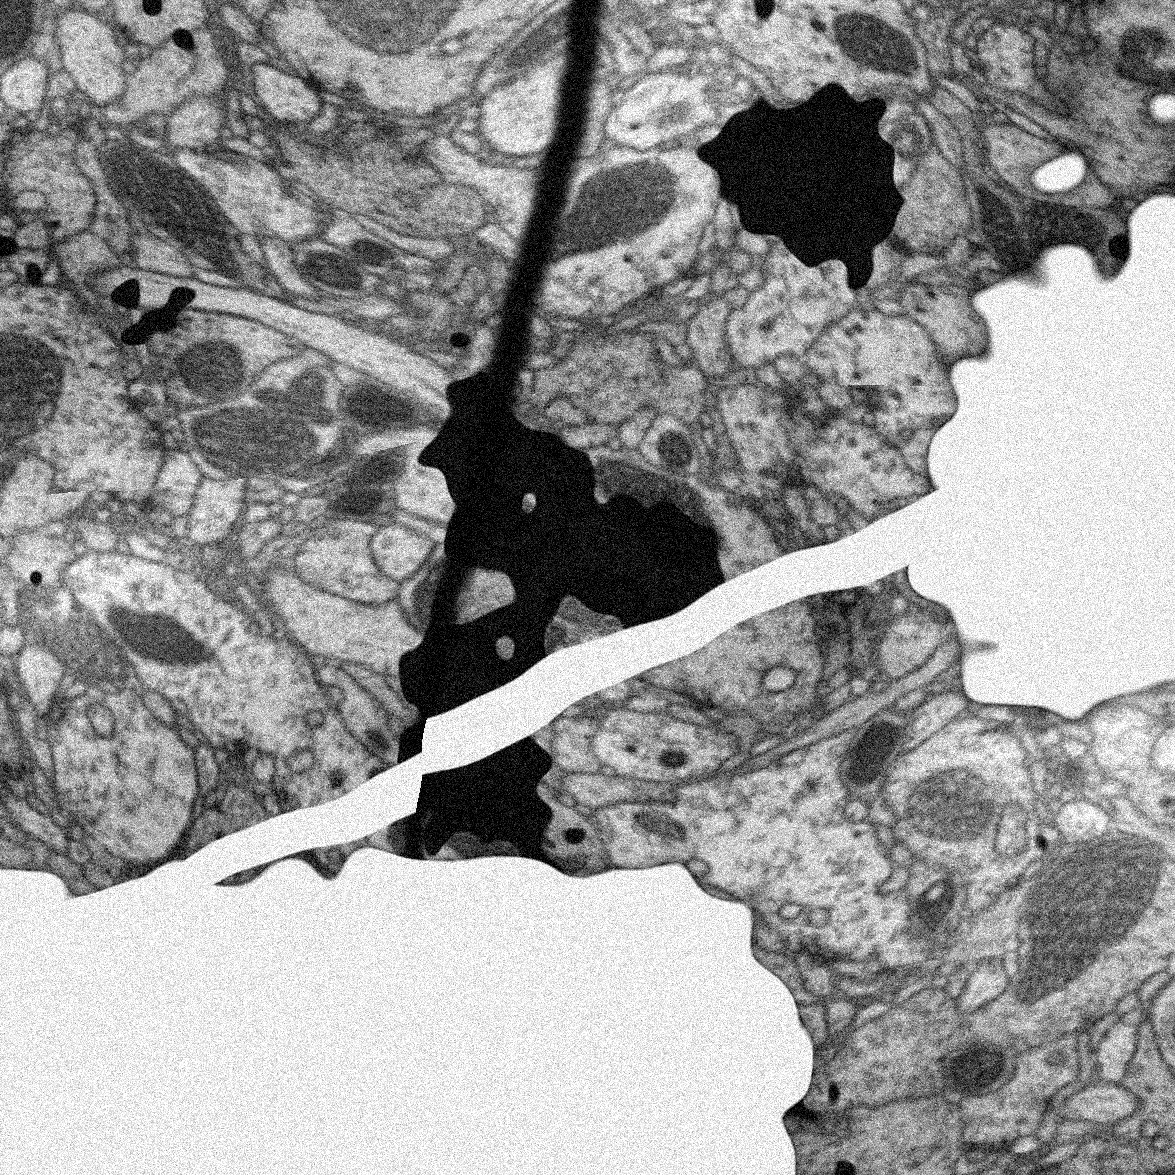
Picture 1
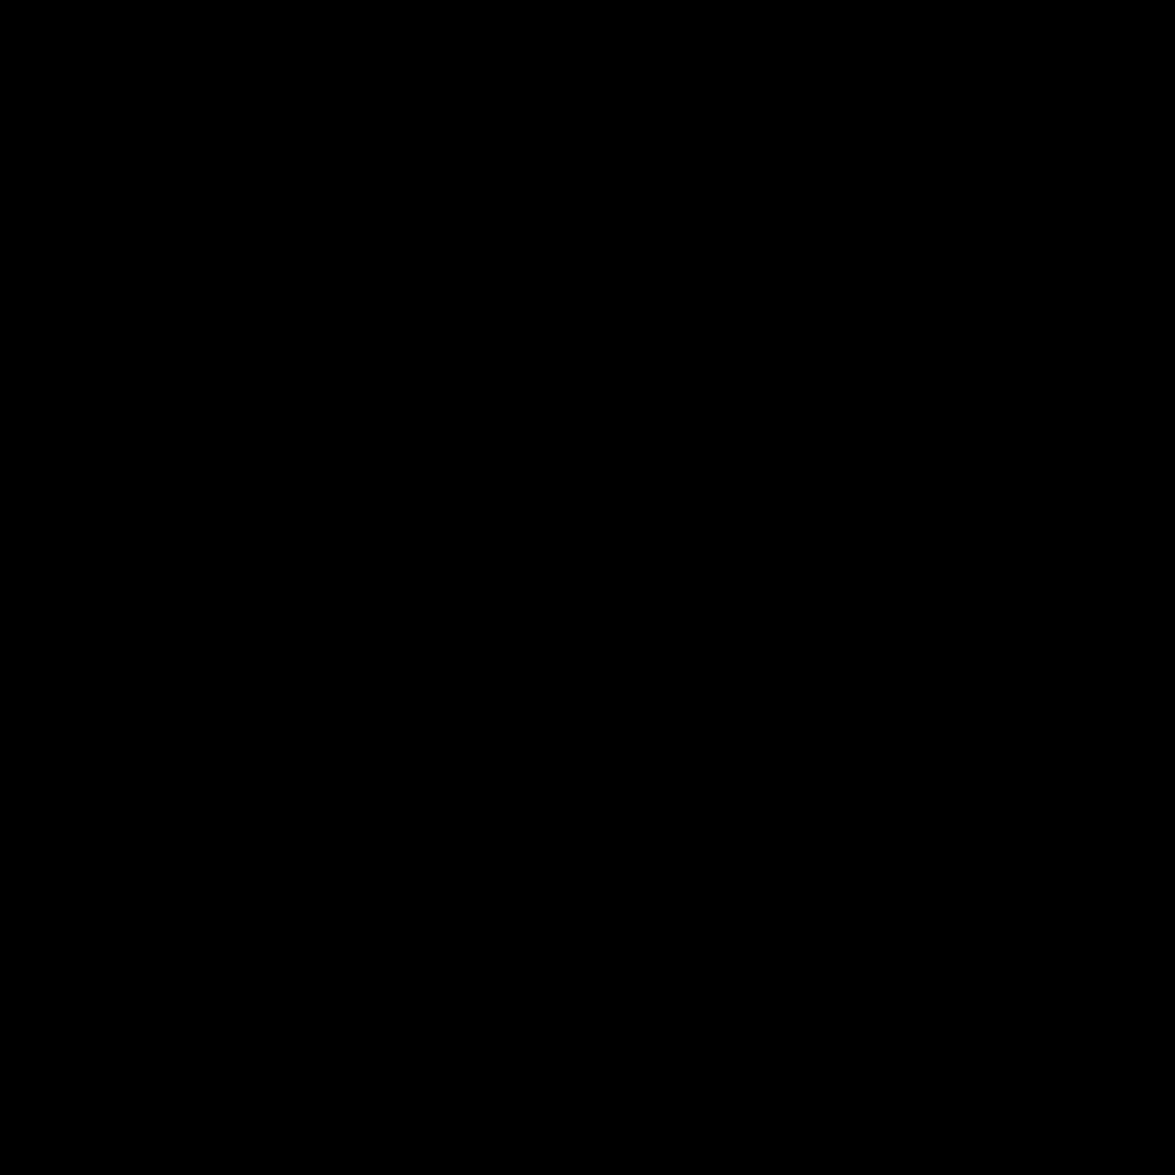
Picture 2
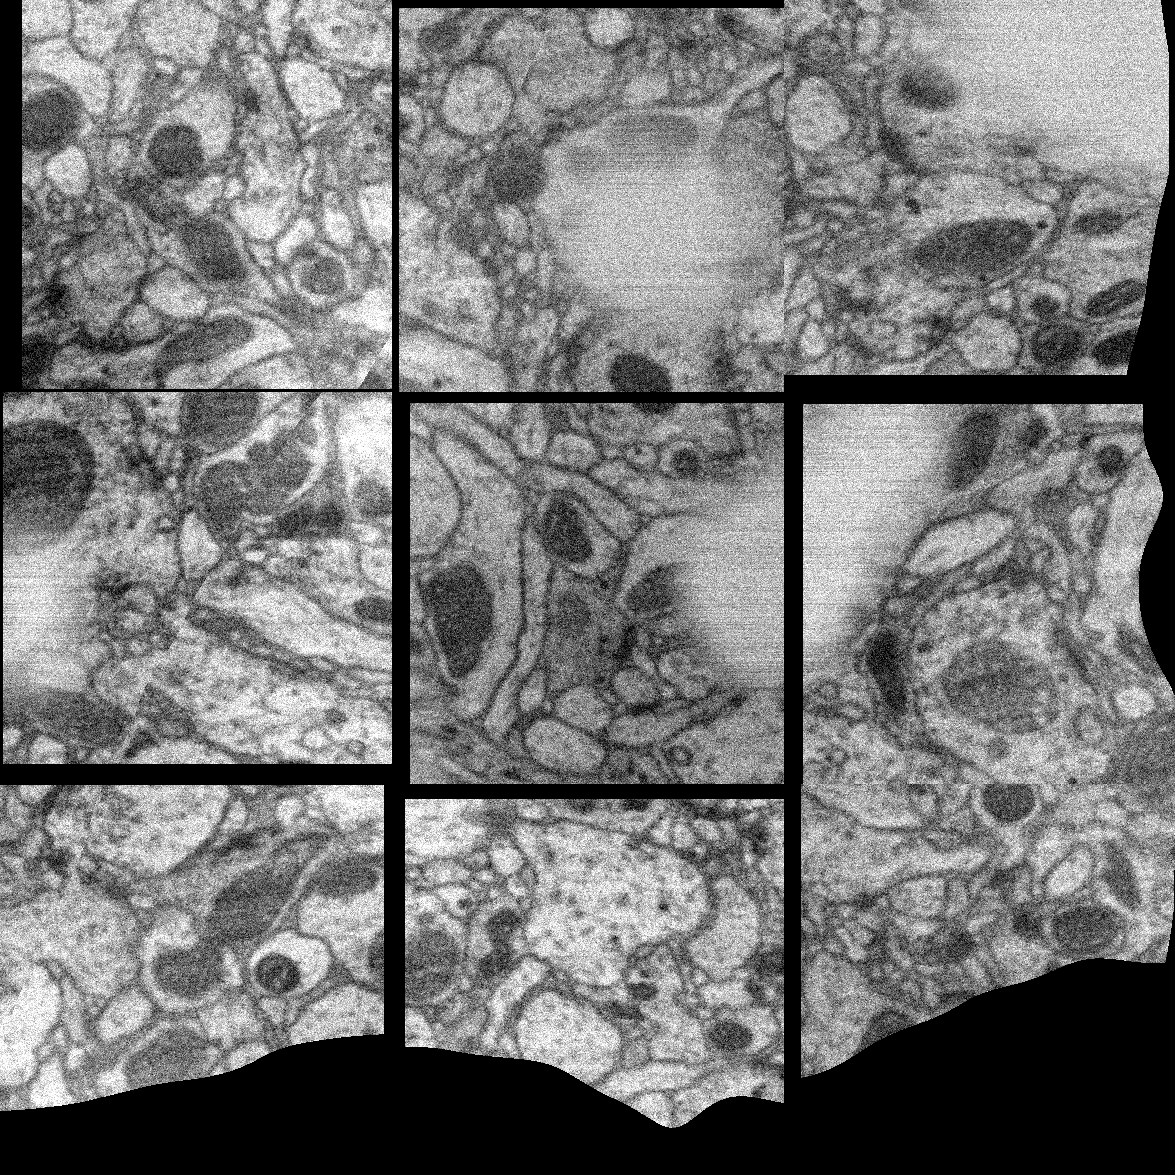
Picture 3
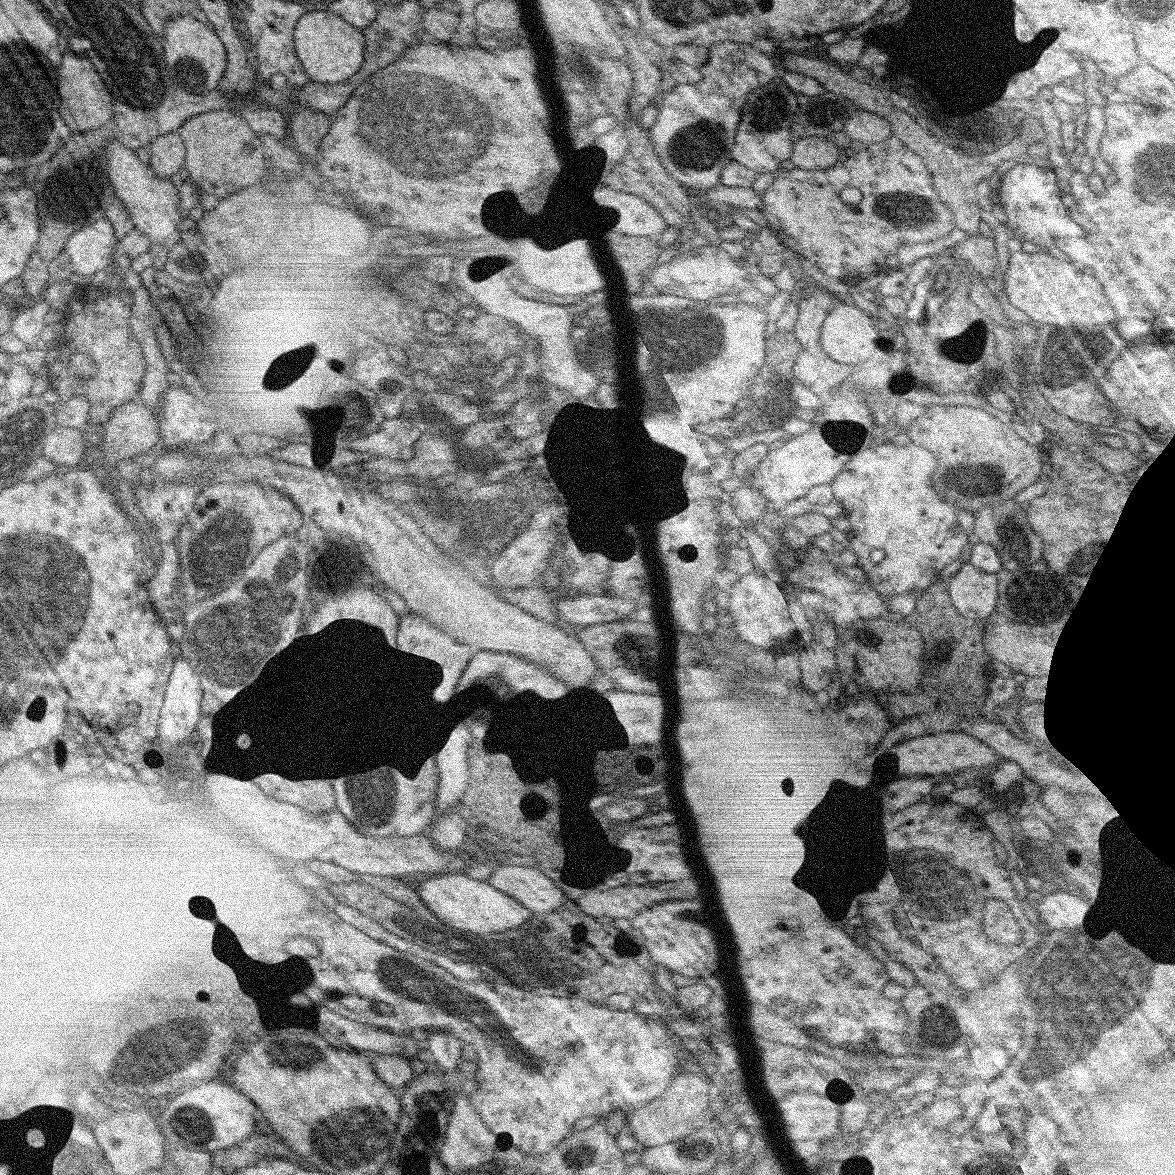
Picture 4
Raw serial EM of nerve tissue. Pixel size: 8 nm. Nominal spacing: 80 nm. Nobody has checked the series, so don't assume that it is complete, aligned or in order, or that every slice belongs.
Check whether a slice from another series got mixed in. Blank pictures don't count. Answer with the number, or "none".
none

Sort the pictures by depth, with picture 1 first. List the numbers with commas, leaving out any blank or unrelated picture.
1, 4, 3

